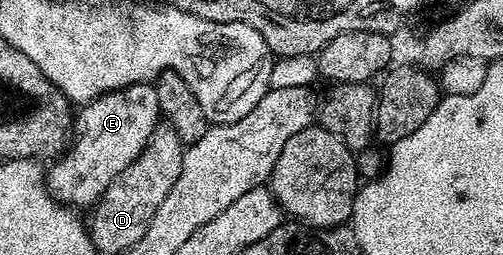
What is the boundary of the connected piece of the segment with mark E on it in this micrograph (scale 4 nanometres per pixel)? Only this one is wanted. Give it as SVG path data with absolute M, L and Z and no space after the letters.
M148 81L136 82L118 90L109 90L105 94L100 94L98 98L94 98L93 101L84 103L76 111L73 135L67 149L48 167L44 180L45 189L62 206L92 207L104 196L105 189L143 152L160 118L161 109L157 88Z

